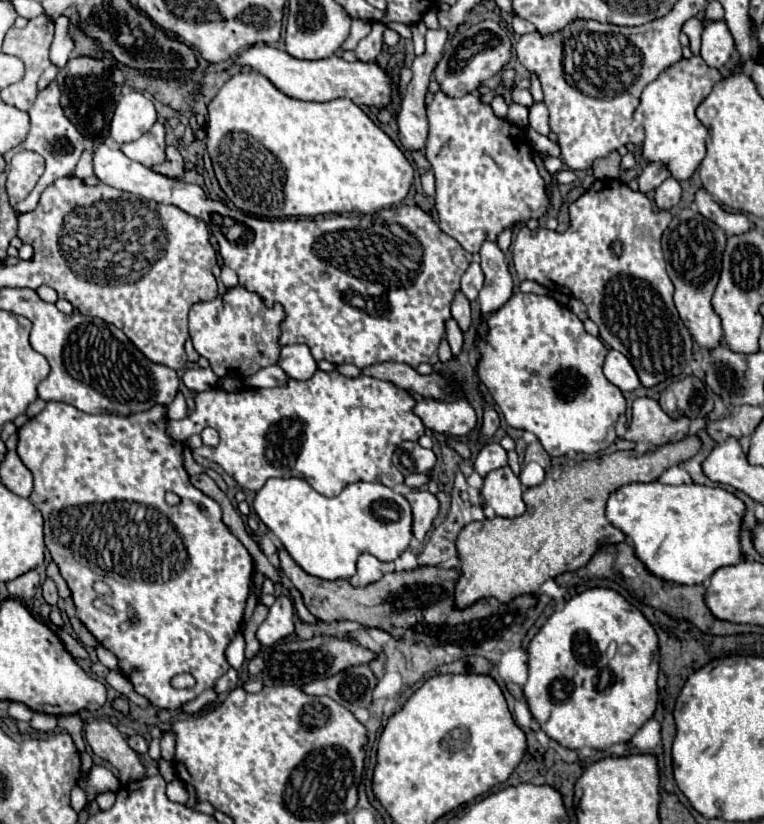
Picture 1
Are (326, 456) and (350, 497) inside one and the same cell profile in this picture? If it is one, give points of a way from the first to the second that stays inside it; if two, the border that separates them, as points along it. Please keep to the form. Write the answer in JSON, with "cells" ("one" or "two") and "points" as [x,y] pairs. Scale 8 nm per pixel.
{"cells":"two","points":[[276,478],[301,477],[318,493],[329,498],[337,497],[348,485],[360,481],[382,483],[382,485],[393,489],[395,493],[405,496]]}

